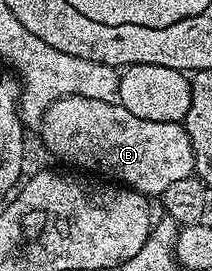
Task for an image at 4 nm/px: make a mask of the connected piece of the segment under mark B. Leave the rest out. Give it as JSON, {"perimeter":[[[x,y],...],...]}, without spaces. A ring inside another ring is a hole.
{"perimeter":[[[64,97],[58,99],[42,114],[40,124],[42,143],[62,163],[70,167],[79,167],[82,171],[91,171],[91,176],[105,177],[115,184],[130,187],[147,197],[158,197],[168,185],[194,175],[194,154],[192,143],[188,141],[185,126],[182,123],[168,121],[144,121],[136,113],[128,113],[121,103],[96,101],[92,97]]]}

